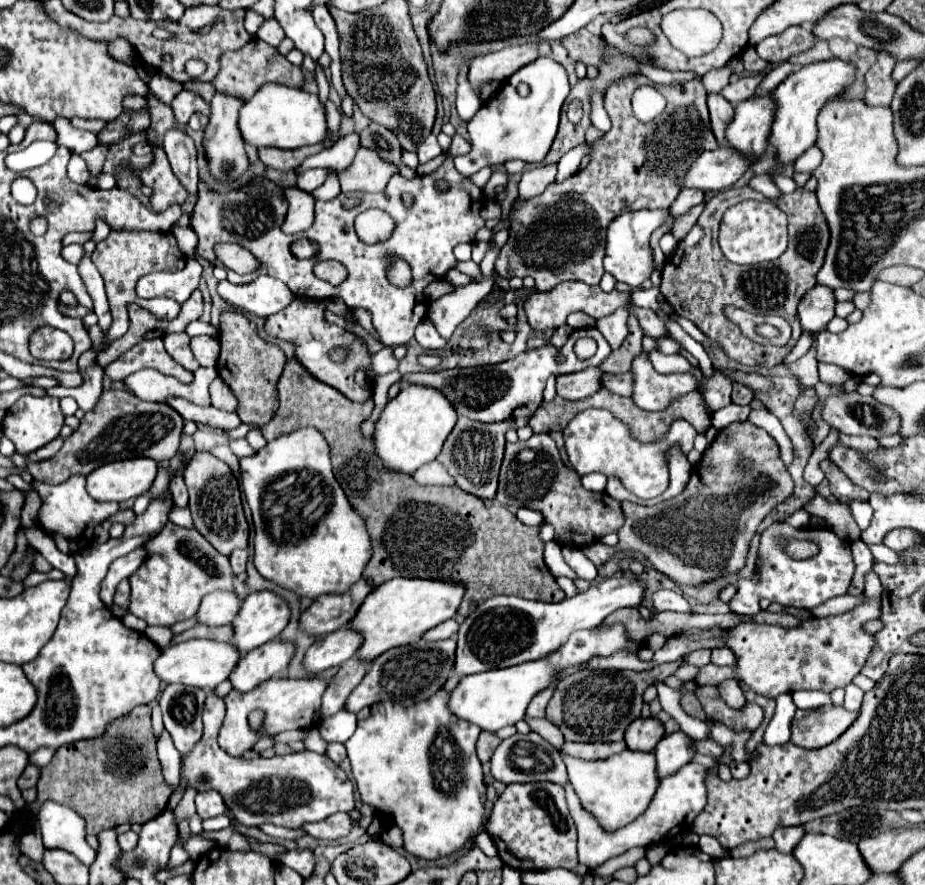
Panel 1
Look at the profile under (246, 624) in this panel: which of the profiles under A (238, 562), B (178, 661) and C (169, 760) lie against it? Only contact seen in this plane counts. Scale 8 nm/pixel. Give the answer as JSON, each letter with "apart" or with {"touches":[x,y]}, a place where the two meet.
{"A":"apart","B":{"touches":[235,647]},"C":"apart"}

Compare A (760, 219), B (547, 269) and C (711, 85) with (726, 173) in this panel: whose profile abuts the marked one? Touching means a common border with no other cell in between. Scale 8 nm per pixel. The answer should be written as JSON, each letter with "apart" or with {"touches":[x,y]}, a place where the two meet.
{"A":"apart","B":{"touches":[691,164]},"C":"apart"}

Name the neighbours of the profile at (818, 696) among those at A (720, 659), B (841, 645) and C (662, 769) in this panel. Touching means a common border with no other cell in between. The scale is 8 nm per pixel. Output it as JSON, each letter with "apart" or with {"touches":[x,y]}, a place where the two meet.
{"A":"apart","B":{"touches":[811,689]},"C":"apart"}

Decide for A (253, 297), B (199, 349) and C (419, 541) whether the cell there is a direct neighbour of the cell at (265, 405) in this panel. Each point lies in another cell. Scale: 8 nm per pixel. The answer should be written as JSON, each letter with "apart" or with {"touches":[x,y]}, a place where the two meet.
{"A":{"touches":[234,310]},"B":{"touches":[218,353]},"C":{"touches":[277,395]}}

